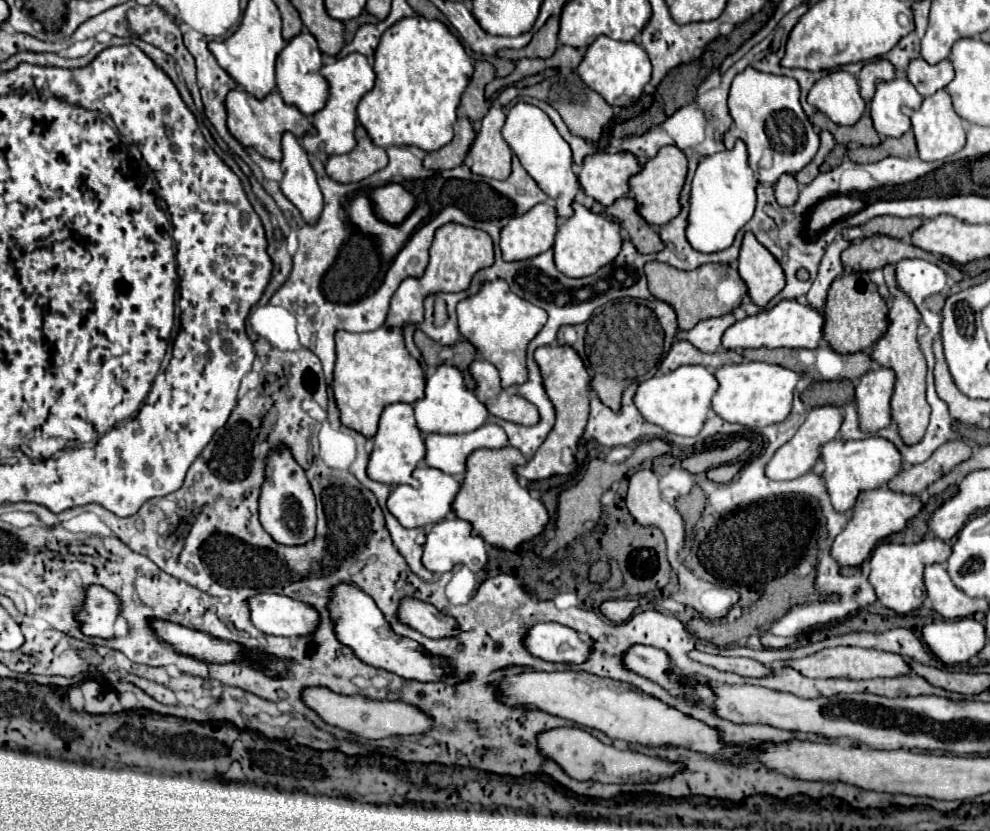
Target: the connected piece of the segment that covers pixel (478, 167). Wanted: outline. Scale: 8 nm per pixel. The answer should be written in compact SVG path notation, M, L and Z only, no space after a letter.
M494 105L482 119L482 131L468 151L468 165L472 173L492 179L508 179L512 173L512 149L502 139L506 113Z

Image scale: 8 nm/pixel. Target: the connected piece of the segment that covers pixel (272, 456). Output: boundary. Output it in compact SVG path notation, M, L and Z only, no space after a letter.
M280 445L266 457L266 475L260 491L260 523L282 545L300 545L314 539L316 503L304 469L296 463L290 449Z

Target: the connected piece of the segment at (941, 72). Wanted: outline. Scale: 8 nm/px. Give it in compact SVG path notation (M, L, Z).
M920 57L908 65L906 73L908 73L908 81L916 87L916 91L922 97L934 95L936 91L944 89L954 77L954 69L952 69L952 63L948 59L944 59L936 65L930 65Z

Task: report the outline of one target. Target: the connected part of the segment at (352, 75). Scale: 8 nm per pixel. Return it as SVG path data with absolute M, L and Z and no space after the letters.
M350 53L344 59L336 59L334 63L324 65L320 69L320 75L328 81L328 87L330 87L328 89L328 101L326 101L324 109L320 109L312 117L312 125L316 127L314 139L302 139L300 145L304 147L304 151L308 155L314 155L314 153L328 153L328 155L350 153L356 147L356 137L354 137L356 107L358 107L358 101L362 99L362 95L374 87L374 71L368 65L364 55Z

